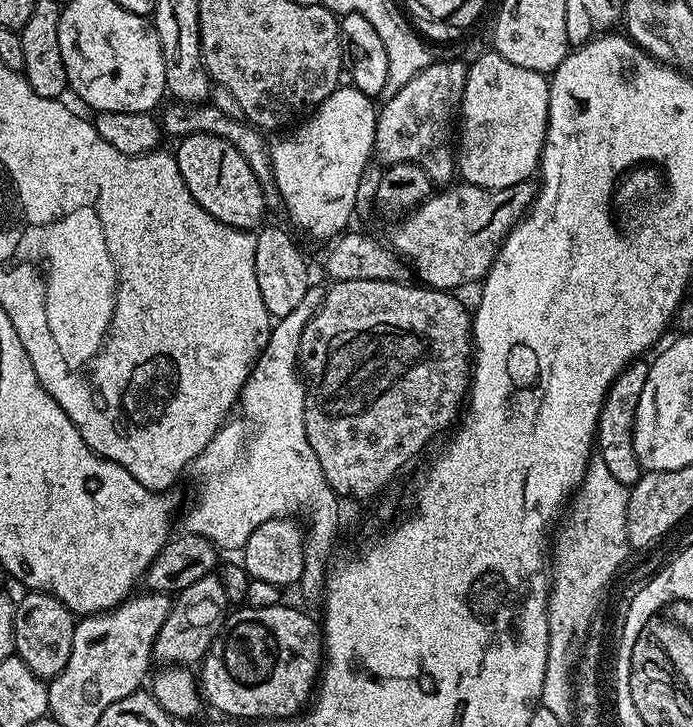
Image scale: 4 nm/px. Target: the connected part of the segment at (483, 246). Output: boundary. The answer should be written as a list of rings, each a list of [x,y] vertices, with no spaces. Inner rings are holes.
[[[460,182],[455,186],[433,191],[432,195],[419,208],[409,211],[401,219],[405,220],[397,226],[396,233],[393,234],[392,240],[390,239],[391,247],[413,269],[415,269],[414,267],[420,268],[421,278],[419,277],[419,279],[427,287],[460,290],[456,288],[462,287],[463,284],[472,284],[475,280],[476,283],[483,281],[484,275],[492,269],[494,258],[500,253],[501,244],[510,234],[513,226],[526,215],[528,207],[536,198],[537,191],[537,185],[532,182],[510,186],[502,190],[479,188],[473,184]]]

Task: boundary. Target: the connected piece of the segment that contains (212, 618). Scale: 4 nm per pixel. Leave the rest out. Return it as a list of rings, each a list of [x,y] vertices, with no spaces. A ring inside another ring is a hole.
[[[213,574],[206,578],[198,578],[194,586],[186,586],[175,597],[166,622],[162,622],[162,630],[158,630],[156,641],[152,647],[152,658],[160,666],[193,666],[203,661],[204,655],[210,650],[214,638],[224,628],[229,615],[230,605],[226,590],[219,575]]]

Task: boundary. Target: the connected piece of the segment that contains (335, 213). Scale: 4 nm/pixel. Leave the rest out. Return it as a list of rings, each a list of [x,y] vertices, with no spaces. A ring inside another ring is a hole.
[[[337,86],[301,128],[269,143],[268,153],[282,202],[288,206],[291,218],[310,236],[328,240],[351,225],[348,223],[352,211],[358,208],[358,182],[376,147],[378,108],[372,104],[373,97],[362,94],[362,90]]]

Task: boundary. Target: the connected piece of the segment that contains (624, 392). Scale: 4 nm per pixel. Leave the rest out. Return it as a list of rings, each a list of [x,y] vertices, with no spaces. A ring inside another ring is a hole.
[[[644,362],[629,364],[619,372],[604,395],[594,437],[598,455],[606,462],[607,469],[627,486],[636,484],[642,475],[640,463],[634,454],[634,418],[638,414],[638,398],[642,394],[642,386],[646,386],[647,377],[648,364]]]

